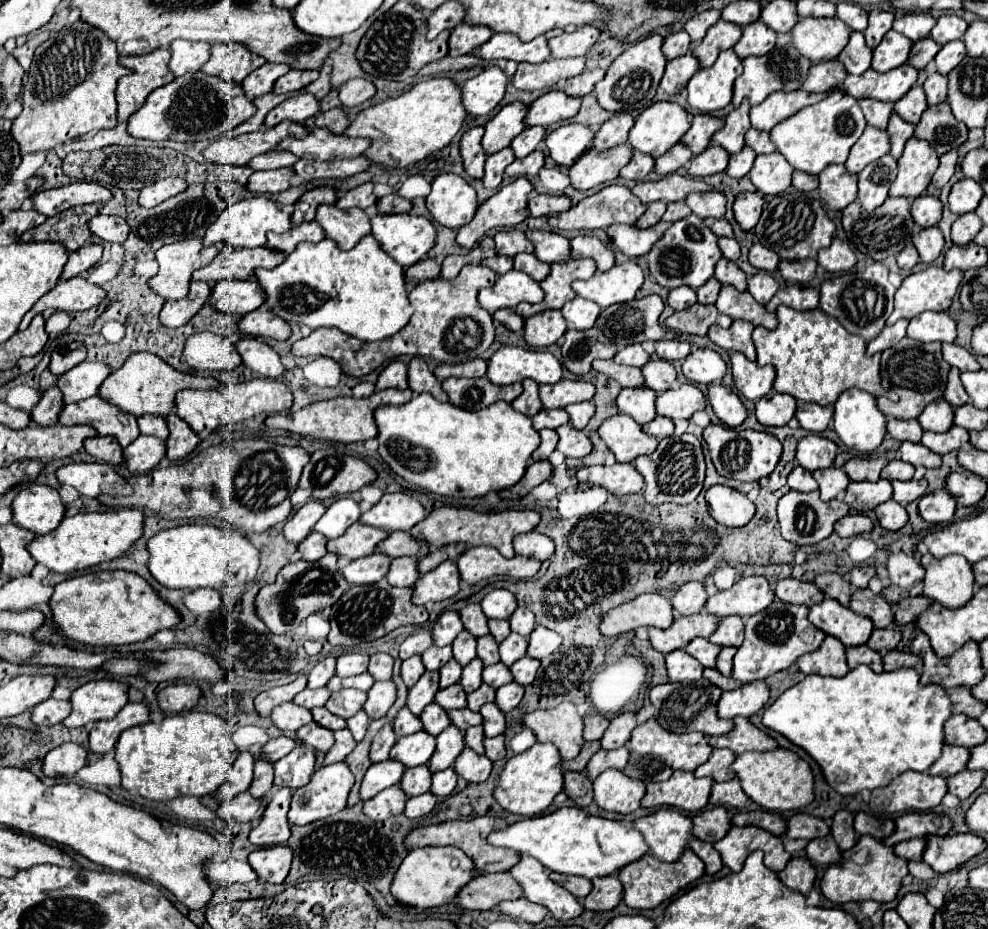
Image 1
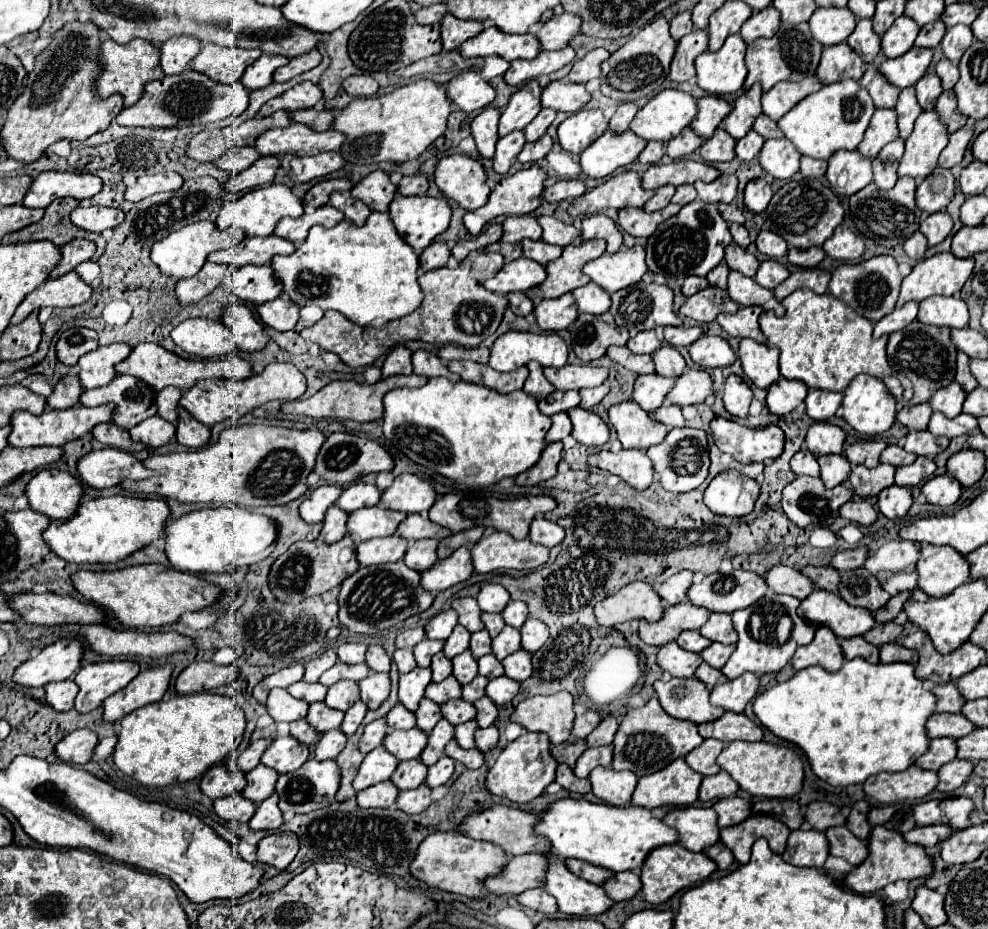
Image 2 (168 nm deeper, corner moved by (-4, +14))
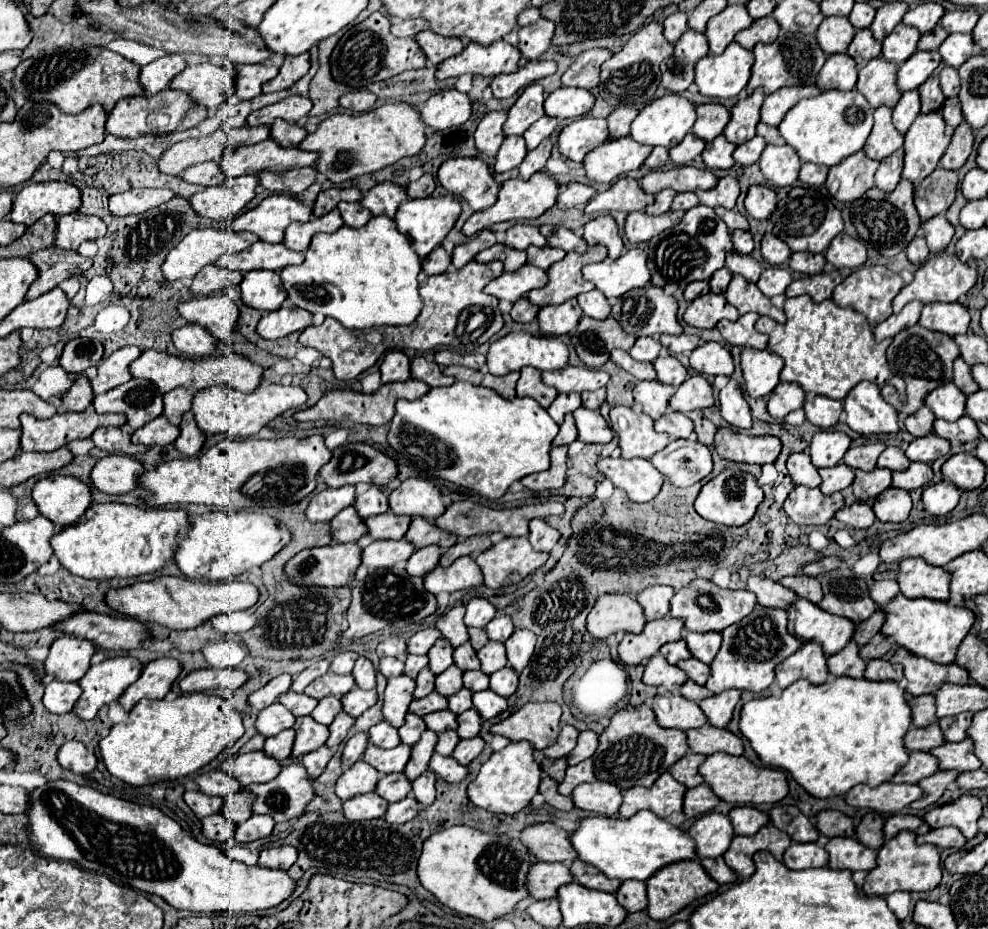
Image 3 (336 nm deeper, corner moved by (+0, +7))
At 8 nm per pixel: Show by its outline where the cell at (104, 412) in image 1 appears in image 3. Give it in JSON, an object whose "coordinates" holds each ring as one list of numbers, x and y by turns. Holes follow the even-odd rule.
{"coordinates":[[129,380,123,386,117,386,105,394,93,398,93,410,97,414,119,412,127,416,131,428,145,426,151,418,157,418,163,410,163,396,155,384,147,380]]}

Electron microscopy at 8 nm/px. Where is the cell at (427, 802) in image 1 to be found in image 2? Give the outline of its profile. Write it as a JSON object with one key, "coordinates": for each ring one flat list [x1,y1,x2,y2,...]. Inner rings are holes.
{"coordinates":[[419,785,417,789,411,791,401,791,397,797,397,807,407,815,421,813,429,805,431,805,431,789,427,785]]}

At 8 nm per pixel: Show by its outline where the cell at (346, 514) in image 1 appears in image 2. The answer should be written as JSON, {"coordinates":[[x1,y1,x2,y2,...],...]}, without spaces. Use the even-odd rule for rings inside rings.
{"coordinates":[[353,483,349,485,343,495,337,499,335,505,339,505,343,511,351,513,351,511,357,511,361,507,373,507,377,505,381,499,381,491,375,487,375,485,369,485,369,483]]}

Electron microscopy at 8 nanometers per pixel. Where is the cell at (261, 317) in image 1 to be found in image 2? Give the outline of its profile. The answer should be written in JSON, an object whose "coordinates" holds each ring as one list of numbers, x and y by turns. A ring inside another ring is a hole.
{"coordinates":[[277,297,269,303,263,303,257,307,257,313,261,321,275,331,291,331,297,325,299,319,299,305,295,305,287,297]]}

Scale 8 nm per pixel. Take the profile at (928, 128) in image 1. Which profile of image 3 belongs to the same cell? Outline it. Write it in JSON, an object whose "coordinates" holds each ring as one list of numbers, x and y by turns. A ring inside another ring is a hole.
{"coordinates":[[947,98,943,108,941,108,941,114,943,114,943,120,945,120,947,126,957,128,963,122,963,112,961,112,959,98]]}

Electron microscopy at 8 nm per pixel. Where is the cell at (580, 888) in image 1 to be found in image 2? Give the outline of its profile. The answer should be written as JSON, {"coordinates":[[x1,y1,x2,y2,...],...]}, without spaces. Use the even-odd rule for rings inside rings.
{"coordinates":[[567,859,565,865,571,869,571,873,575,873,577,877,581,877,589,883,595,883,595,885,603,885,603,881,607,881,615,875,609,869,603,869,603,867,597,867,587,861,579,861,579,859]]}

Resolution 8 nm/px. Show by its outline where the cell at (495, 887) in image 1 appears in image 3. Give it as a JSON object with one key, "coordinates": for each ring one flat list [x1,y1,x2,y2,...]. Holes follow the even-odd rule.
{"coordinates":[[535,862,527,872,527,892,535,900,553,898,557,888,571,882,569,866,563,862]]}

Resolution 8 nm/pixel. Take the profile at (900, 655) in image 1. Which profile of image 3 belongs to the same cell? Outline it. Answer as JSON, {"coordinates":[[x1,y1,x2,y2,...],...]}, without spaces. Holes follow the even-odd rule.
{"coordinates":[[871,660,867,662,865,670,867,680,901,680,903,678,903,666,901,664,891,664,889,660]]}

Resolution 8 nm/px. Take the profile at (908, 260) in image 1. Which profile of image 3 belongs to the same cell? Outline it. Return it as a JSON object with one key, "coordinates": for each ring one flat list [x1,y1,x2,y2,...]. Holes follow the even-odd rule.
{"coordinates":[[915,236,915,238,911,240,911,244,905,248,905,252,907,252,909,262,913,262,913,264,917,264,917,266,923,264,923,262,927,260,927,256,929,256,925,238,923,238,923,236]]}

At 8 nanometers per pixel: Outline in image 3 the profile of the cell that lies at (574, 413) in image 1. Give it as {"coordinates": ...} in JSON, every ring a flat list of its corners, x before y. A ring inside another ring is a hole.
{"coordinates":[[605,388,595,390,595,392,583,392,581,398,583,398,583,406,585,406,585,408,597,410,597,408,605,402]]}

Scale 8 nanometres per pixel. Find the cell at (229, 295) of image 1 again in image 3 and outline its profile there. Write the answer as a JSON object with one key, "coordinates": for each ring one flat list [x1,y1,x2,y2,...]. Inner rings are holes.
{"coordinates":[[253,270,243,276,243,282,241,282,243,304,261,312,271,312,271,310,279,310,285,298,287,298,287,292,277,272]]}

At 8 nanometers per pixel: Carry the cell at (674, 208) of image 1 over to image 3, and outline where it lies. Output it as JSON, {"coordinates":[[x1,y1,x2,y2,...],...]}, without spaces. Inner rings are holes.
{"coordinates":[[681,192,681,194,675,196,675,200,671,204,671,210,689,210,689,208,693,208,697,204,699,204,699,200,697,200,697,196,693,192]]}

